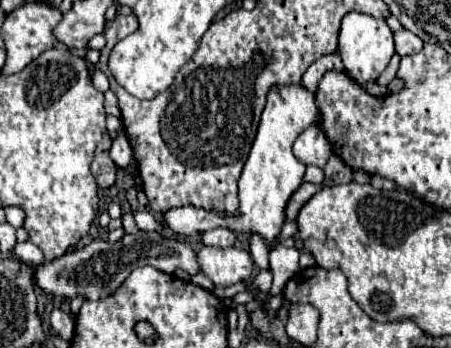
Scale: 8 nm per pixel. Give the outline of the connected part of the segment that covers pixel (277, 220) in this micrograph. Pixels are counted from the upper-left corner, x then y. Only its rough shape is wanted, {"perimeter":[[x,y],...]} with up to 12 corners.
{"perimeter":[[301,85],[269,91],[239,177],[239,213],[179,207],[167,227],[217,227],[277,245],[303,183],[293,143],[319,123]]}

